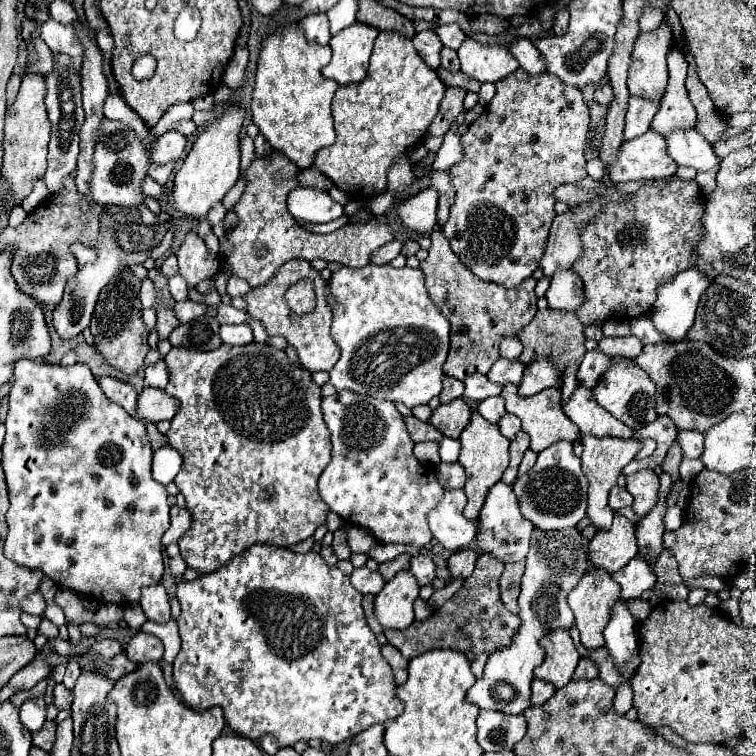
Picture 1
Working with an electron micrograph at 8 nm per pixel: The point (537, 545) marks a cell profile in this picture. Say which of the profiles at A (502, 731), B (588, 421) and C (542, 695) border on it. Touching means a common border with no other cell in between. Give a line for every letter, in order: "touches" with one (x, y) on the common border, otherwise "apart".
A: touches (501, 711)
B: apart
C: touches (531, 691)

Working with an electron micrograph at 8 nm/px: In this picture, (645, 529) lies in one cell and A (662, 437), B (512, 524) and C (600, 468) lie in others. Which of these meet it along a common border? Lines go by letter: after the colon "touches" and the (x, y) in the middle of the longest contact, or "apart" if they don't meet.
A: apart
B: apart
C: apart

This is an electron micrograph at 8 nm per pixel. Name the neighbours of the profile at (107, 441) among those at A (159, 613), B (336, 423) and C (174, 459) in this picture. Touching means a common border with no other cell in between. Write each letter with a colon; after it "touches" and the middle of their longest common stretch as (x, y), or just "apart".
A: touches (146, 586)
B: apart
C: touches (152, 474)

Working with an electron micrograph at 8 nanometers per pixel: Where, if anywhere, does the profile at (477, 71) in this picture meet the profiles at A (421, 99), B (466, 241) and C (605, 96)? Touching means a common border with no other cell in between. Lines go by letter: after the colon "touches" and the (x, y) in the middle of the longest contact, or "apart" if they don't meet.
A: apart
B: touches (508, 76)
C: apart

